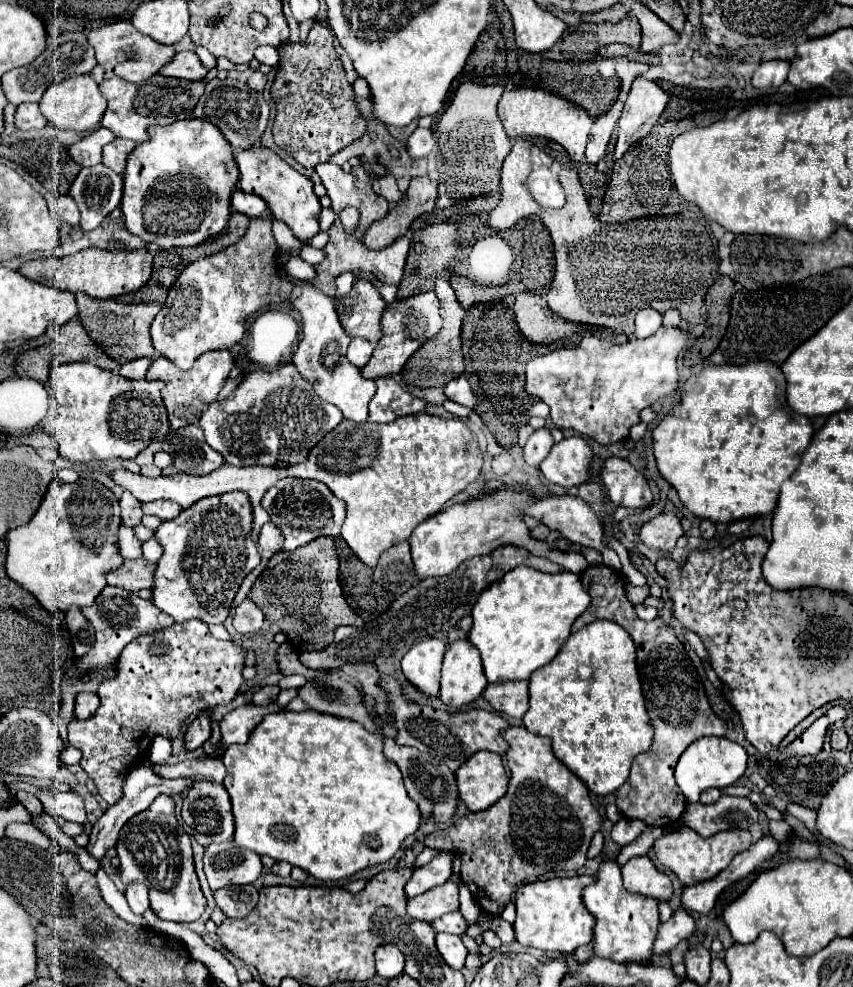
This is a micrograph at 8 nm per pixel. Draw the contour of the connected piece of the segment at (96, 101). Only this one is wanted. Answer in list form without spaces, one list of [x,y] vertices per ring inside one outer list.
[[[81,74],[73,76],[67,80],[57,80],[53,82],[47,92],[43,94],[39,108],[43,116],[57,128],[57,130],[75,130],[75,132],[85,132],[91,130],[103,116],[107,108],[105,96],[99,92],[97,82],[91,78],[91,74]]]

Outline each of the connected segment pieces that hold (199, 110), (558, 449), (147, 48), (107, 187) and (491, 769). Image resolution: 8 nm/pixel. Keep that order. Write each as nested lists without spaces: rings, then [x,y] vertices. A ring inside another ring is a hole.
[[[213,78],[211,82],[207,82],[205,92],[199,98],[197,106],[193,108],[191,116],[209,120],[223,132],[223,136],[229,140],[233,150],[243,150],[243,148],[259,146],[261,134],[265,132],[265,126],[267,126],[269,106],[263,100],[263,94],[251,90],[245,82],[235,78],[225,78],[225,80]]]
[[[581,436],[563,438],[553,444],[549,456],[541,462],[543,476],[559,486],[577,486],[589,480],[593,452]]]
[[[119,20],[113,24],[105,24],[101,28],[95,28],[89,32],[87,40],[95,48],[97,62],[105,68],[105,78],[119,76],[127,82],[141,82],[159,74],[159,70],[165,64],[169,64],[169,60],[173,60],[173,56],[177,54],[173,44],[157,44],[153,38],[135,30],[129,20]]]
[[[105,164],[83,168],[69,188],[81,210],[81,230],[97,228],[121,202],[123,178]]]
[[[477,752],[457,770],[459,798],[471,812],[493,806],[507,792],[507,774],[501,756],[495,752]]]

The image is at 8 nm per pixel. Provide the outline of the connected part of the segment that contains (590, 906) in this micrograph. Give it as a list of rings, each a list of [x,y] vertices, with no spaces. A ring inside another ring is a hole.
[[[605,860],[599,868],[597,882],[587,886],[583,892],[583,902],[587,910],[595,916],[593,926],[593,952],[599,958],[609,958],[613,962],[635,962],[649,964],[653,956],[653,942],[659,928],[659,912],[657,902],[633,896],[633,892],[625,892],[621,884],[621,868],[613,860]]]

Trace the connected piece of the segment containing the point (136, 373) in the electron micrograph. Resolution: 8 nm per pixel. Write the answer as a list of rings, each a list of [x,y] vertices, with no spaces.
[[[137,358],[137,360],[131,360],[131,362],[123,364],[119,374],[129,378],[129,380],[139,380],[139,378],[145,378],[149,366],[151,366],[151,358]]]

